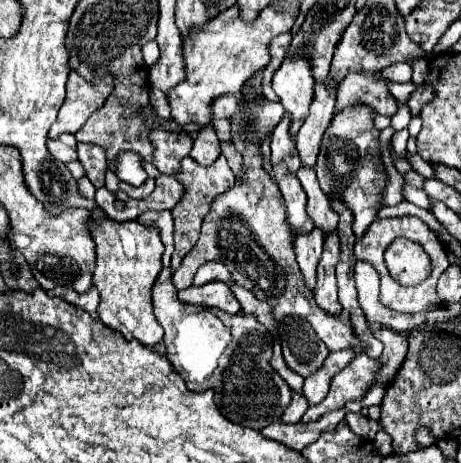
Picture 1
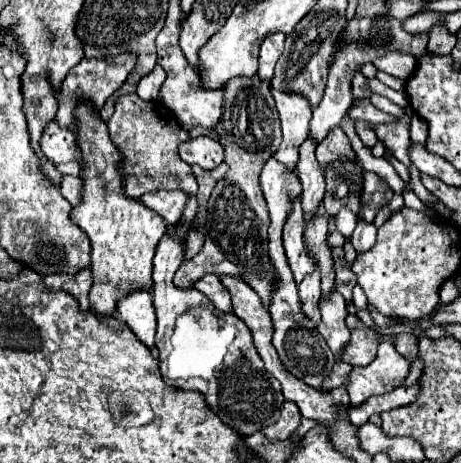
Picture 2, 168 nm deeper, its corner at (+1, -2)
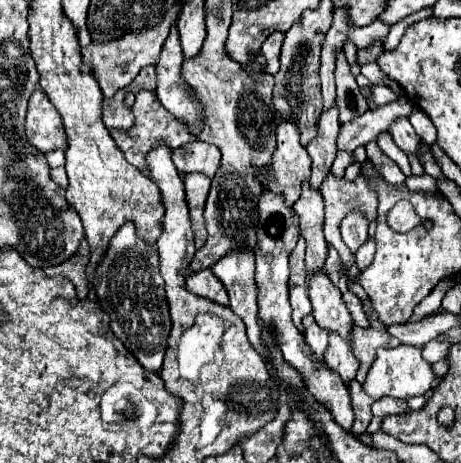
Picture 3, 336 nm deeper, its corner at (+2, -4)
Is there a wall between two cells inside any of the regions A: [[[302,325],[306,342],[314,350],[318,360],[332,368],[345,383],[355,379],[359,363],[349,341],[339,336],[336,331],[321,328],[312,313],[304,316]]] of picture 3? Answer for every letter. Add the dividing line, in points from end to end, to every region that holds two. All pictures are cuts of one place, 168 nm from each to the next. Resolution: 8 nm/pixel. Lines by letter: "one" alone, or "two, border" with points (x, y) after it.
A: two, border (328, 331), (328, 343), (323, 355), (324, 360)

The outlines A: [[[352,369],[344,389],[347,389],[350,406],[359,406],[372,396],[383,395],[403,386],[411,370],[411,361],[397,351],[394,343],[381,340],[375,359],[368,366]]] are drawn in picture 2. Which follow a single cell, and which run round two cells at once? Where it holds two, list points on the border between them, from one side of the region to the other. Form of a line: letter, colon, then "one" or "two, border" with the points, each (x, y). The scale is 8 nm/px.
A: one

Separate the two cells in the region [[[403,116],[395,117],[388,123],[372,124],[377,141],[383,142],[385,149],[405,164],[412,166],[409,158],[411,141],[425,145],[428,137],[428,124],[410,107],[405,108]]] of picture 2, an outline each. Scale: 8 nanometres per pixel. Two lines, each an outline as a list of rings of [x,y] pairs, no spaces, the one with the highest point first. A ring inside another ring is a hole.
[[[410,107],[405,108],[403,116],[395,117],[388,123],[372,124],[377,141],[383,142],[385,149],[390,150],[392,155],[405,164],[407,169],[412,166],[409,158],[410,124],[416,112]]]
[[[417,113],[413,115],[413,119],[410,124],[410,139],[413,142],[425,145],[428,137],[428,124],[418,116]]]

